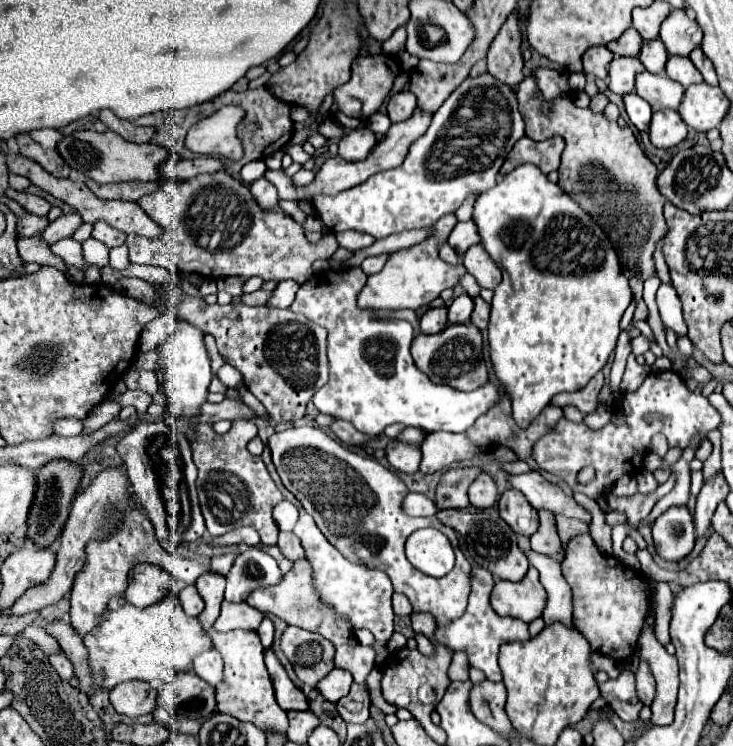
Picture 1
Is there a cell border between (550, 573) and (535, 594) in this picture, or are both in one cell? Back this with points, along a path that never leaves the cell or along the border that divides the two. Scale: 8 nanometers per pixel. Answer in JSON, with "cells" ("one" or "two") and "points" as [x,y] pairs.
{"cells":"two","points":[[530,566],[535,567],[535,569],[537,569],[537,571],[539,572],[542,586],[545,588],[546,591],[546,607],[543,611],[542,617]]}

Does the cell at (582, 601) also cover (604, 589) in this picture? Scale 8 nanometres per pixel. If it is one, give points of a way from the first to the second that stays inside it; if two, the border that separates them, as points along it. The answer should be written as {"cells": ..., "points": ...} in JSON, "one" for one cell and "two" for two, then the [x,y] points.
{"cells":"one","points":[[591,592]]}

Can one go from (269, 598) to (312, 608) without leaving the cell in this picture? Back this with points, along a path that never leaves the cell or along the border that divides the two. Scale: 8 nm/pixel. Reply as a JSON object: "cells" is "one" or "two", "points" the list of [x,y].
{"cells":"one","points":[[274,607]]}

